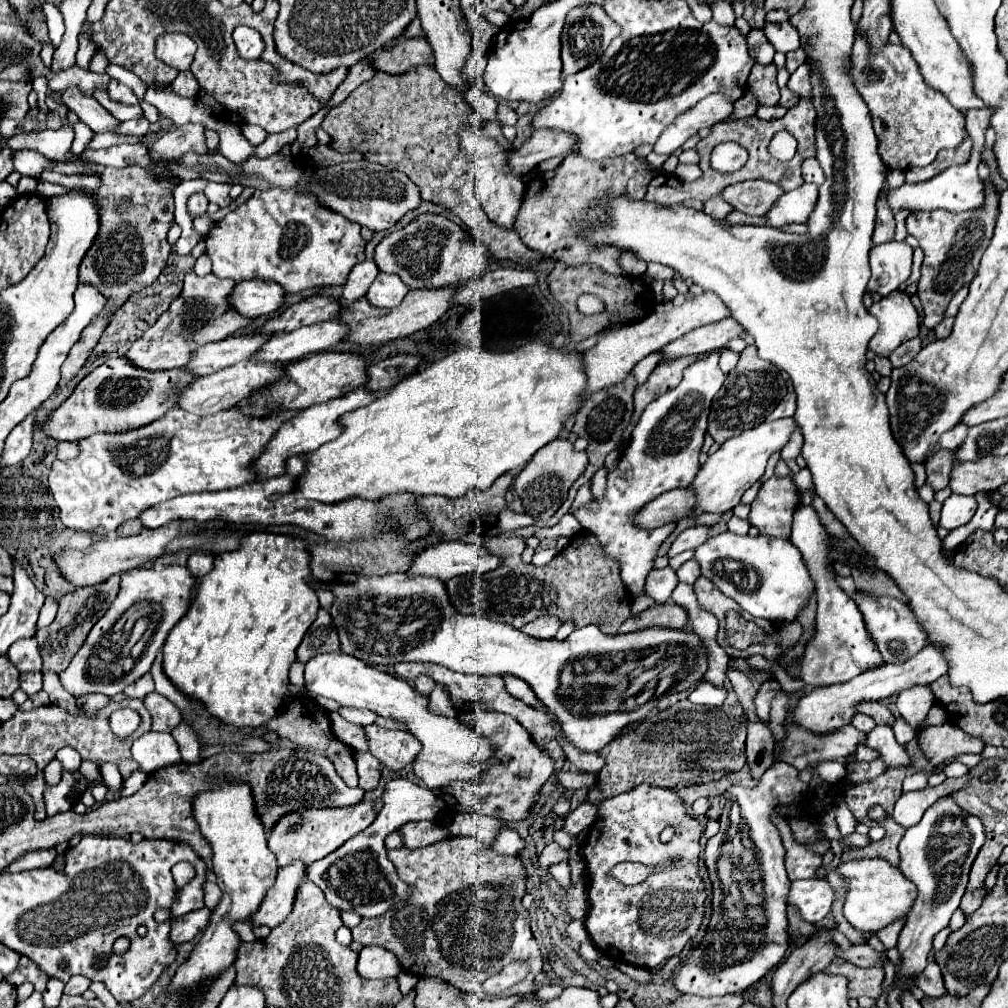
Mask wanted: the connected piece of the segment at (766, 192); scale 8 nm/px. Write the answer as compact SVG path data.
M741 181L729 185L719 193L733 209L743 211L747 215L765 215L775 199L783 193L783 189L769 181Z

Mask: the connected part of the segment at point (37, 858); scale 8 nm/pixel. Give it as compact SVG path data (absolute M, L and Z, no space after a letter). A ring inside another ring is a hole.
M55 849L31 851L31 853L25 853L23 857L19 857L15 863L11 863L5 871L15 873L15 871L23 871L23 869L33 869L33 867L49 867L55 857L57 857Z

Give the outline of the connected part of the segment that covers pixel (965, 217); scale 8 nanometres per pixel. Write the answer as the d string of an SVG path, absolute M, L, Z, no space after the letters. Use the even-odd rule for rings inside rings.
M985 181L985 203L979 209L963 211L963 213L951 213L951 211L929 211L929 213L909 213L907 217L907 231L919 241L919 247L925 253L923 267L921 267L921 279L919 279L919 299L925 311L923 325L927 329L933 329L937 323L941 323L943 313L953 299L953 295L967 283L973 281L981 255L987 249L995 219L997 219L997 205L999 205L999 193L993 187L993 183Z

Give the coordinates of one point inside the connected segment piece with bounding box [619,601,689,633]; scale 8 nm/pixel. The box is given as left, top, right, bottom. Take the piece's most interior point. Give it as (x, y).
(669, 615)

